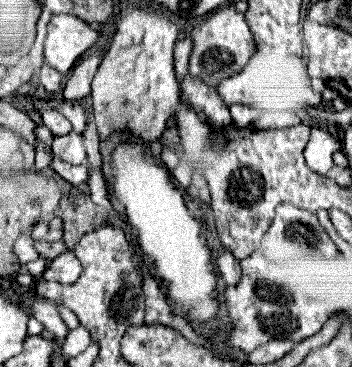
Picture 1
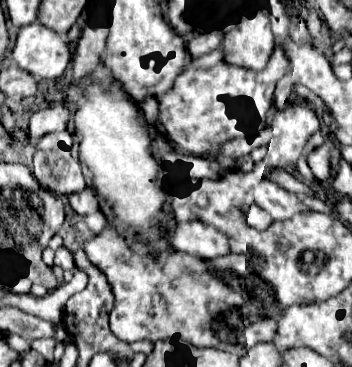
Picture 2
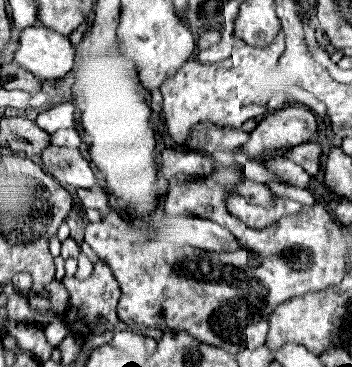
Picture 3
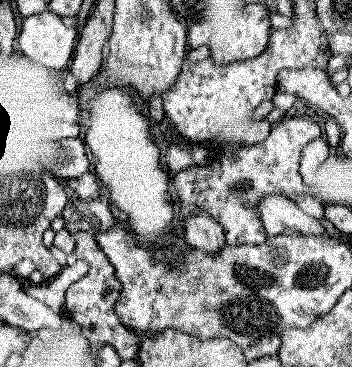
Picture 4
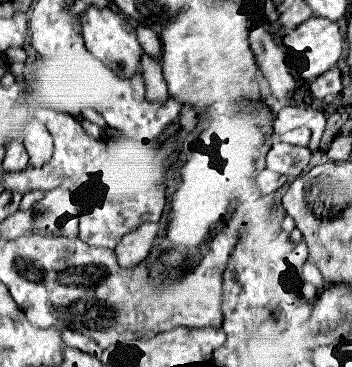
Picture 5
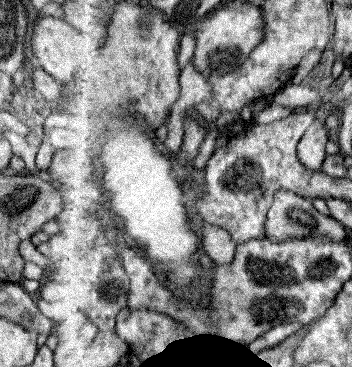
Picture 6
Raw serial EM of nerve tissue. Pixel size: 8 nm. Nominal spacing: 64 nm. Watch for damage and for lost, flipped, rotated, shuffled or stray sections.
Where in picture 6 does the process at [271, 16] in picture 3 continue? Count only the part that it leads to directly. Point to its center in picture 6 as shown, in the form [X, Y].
[224, 36]

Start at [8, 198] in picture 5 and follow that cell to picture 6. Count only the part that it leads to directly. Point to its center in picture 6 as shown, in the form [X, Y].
[342, 210]

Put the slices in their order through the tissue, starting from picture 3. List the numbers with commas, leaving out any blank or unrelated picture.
3, 2, 4, 5, 6, 1

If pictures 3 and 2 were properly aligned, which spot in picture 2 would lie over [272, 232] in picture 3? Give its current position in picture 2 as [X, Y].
[278, 231]

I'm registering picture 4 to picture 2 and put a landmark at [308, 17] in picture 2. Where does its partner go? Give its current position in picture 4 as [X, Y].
[307, 32]

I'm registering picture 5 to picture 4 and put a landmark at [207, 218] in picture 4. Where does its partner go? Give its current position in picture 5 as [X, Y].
[140, 219]

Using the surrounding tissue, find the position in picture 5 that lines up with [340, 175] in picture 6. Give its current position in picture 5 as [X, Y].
[4, 167]

